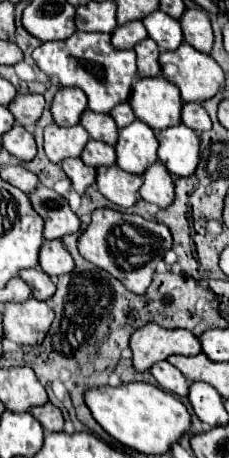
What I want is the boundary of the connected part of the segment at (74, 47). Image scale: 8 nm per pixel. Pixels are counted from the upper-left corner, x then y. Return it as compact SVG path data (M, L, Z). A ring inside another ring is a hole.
M75 31L65 41L49 41L33 51L37 67L47 75L57 75L65 87L81 87L87 95L87 107L95 113L111 113L117 103L129 99L131 83L137 75L135 51L115 49L109 33L85 33ZM99 49L99 53L95 51Z

